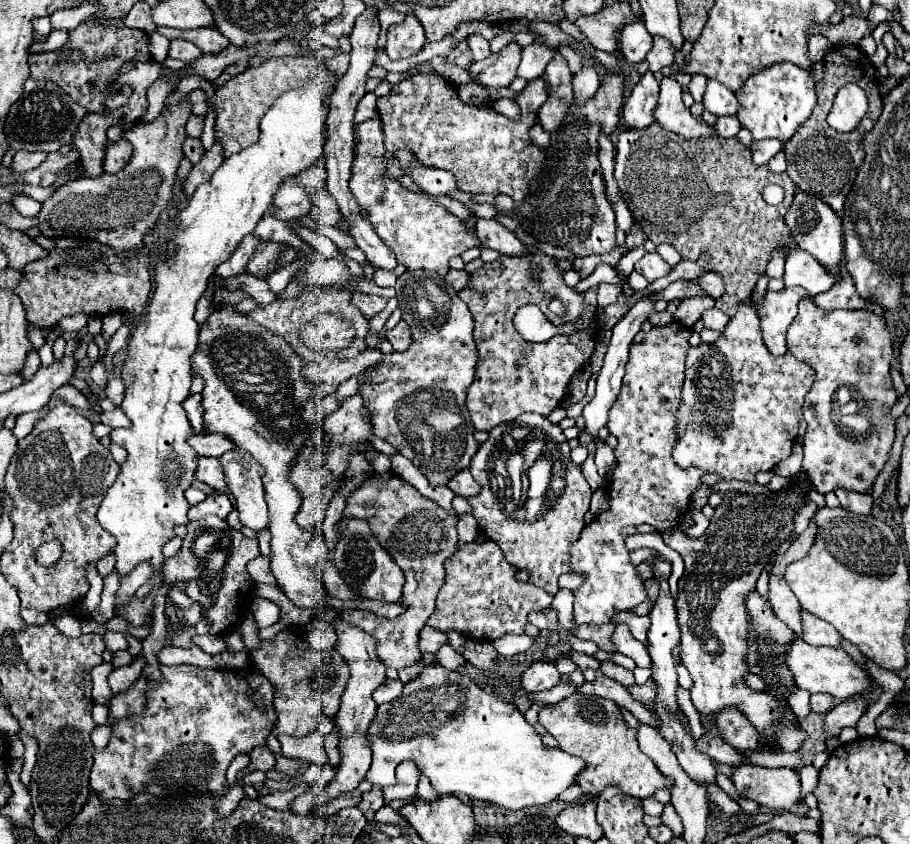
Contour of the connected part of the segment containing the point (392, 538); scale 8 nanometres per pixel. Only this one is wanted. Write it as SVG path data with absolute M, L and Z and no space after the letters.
M391 471L371 475L357 489L353 489L347 495L343 519L367 521L373 537L403 569L407 581L403 587L401 603L407 605L407 611L395 619L385 619L377 617L371 611L345 609L341 611L341 617L345 623L355 625L375 637L377 657L385 667L411 667L421 659L421 651L417 647L419 631L435 609L435 597L445 579L443 563L457 551L457 519L449 517L435 501L423 497L417 489L413 489L407 481L403 481Z

